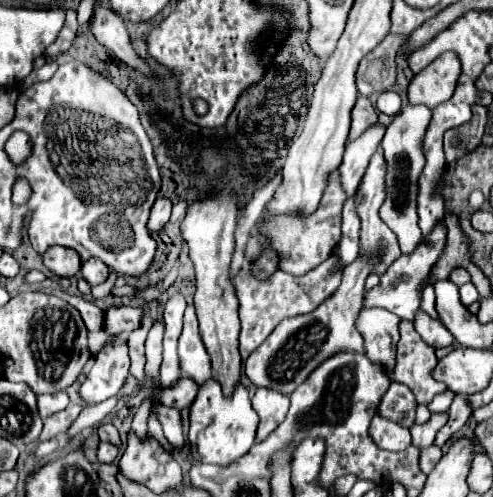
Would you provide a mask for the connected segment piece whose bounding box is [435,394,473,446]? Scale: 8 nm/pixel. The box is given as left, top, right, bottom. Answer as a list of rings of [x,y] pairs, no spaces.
[[[457,394],[457,396],[453,398],[451,408],[449,408],[449,422],[439,430],[439,434],[437,434],[435,442],[443,446],[443,444],[453,436],[453,434],[457,434],[457,432],[465,426],[465,422],[469,420],[471,412],[473,412],[473,408],[471,408],[471,404],[469,404],[467,396]]]

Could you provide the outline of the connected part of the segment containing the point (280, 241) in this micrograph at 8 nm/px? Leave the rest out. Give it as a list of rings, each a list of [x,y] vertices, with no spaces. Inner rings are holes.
[[[339,170],[331,172],[327,176],[327,188],[323,192],[323,198],[317,206],[317,210],[309,216],[301,214],[281,214],[281,216],[271,216],[269,220],[259,220],[255,224],[255,230],[259,236],[267,240],[273,252],[279,256],[279,270],[289,272],[289,274],[307,274],[309,270],[317,268],[321,262],[325,262],[335,246],[341,240],[341,210],[347,194],[343,192]]]

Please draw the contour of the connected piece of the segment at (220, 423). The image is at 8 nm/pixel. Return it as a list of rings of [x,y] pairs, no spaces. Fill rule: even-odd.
[[[209,378],[201,384],[199,396],[191,406],[191,428],[189,428],[189,444],[193,456],[199,462],[207,464],[231,464],[233,460],[247,454],[255,442],[255,430],[259,424],[259,416],[251,406],[249,390],[243,384],[235,384],[233,396],[225,396],[217,378]]]

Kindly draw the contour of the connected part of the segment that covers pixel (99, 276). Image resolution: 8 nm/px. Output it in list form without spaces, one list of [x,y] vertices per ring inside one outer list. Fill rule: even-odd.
[[[91,258],[91,260],[85,260],[85,262],[83,262],[81,276],[83,276],[91,286],[97,286],[97,284],[101,284],[101,282],[107,280],[109,268],[107,268],[99,258]]]

